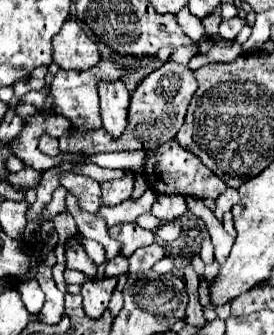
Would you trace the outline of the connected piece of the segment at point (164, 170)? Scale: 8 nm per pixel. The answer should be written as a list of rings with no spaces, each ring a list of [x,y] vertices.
[[[168,141],[158,149],[148,151],[146,155],[146,169],[144,169],[144,179],[148,181],[150,189],[156,193],[166,193],[166,195],[190,195],[196,199],[206,199],[206,197],[220,197],[226,191],[226,183],[216,179],[212,171],[190,151],[178,145],[178,141]]]

